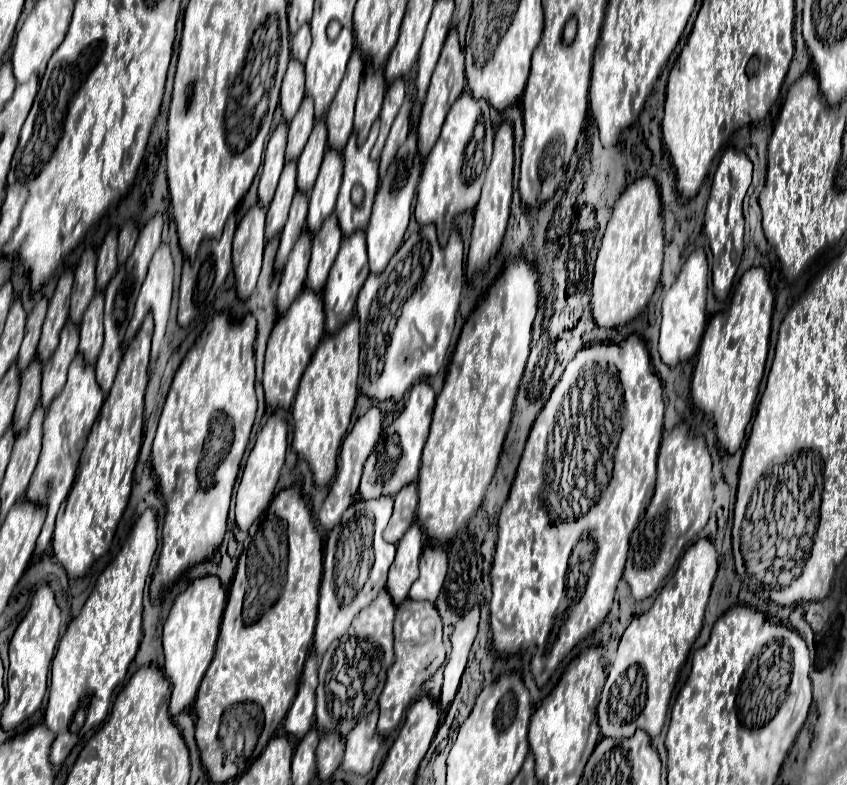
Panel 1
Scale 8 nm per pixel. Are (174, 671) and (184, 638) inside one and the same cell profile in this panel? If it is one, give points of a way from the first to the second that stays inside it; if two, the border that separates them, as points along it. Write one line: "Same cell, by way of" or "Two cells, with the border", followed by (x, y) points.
Same cell, by way of (186, 657)

